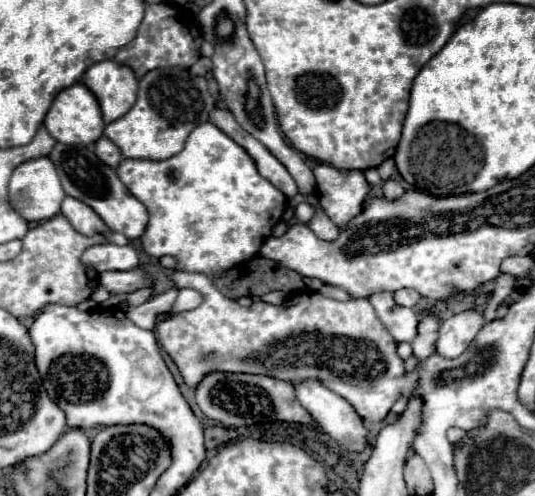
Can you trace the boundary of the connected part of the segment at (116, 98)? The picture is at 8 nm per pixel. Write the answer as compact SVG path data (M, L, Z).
M114 60L92 64L84 72L82 82L96 94L106 124L118 120L136 102L138 80L134 72Z

